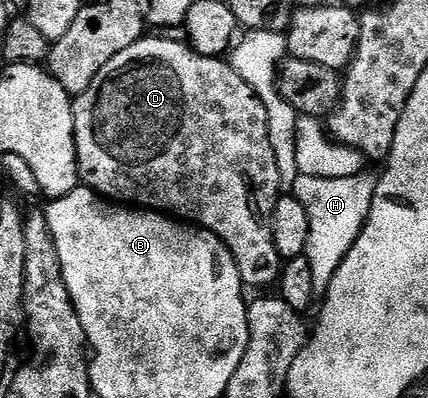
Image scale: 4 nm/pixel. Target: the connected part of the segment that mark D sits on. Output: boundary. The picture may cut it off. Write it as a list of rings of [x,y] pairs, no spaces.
[[[146,35],[138,42],[125,47],[114,58],[109,59],[99,74],[92,79],[91,86],[73,102],[75,117],[75,147],[78,156],[79,179],[85,188],[93,189],[101,197],[127,207],[141,207],[159,213],[165,213],[175,219],[181,219],[200,229],[206,229],[216,234],[232,251],[232,259],[236,259],[236,267],[242,276],[243,286],[270,285],[273,286],[282,275],[283,259],[274,246],[272,235],[272,215],[280,196],[282,184],[280,171],[276,167],[276,155],[272,151],[270,138],[270,120],[264,103],[256,95],[256,91],[242,76],[235,71],[229,60],[222,57],[205,57],[189,44],[181,40],[173,41],[170,35]]]

